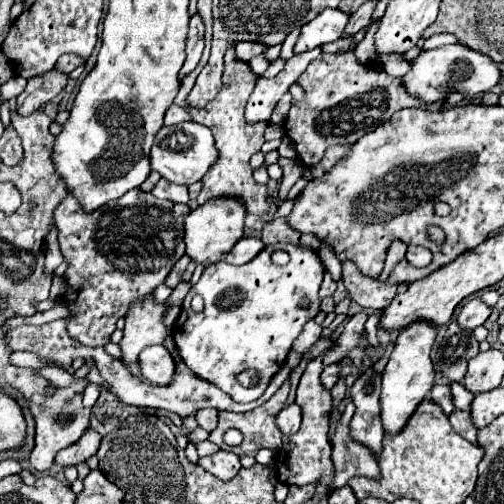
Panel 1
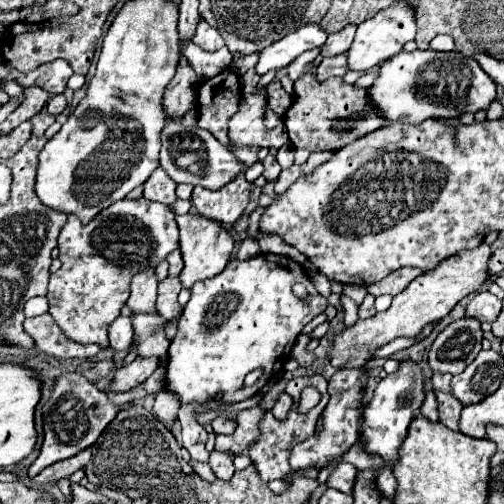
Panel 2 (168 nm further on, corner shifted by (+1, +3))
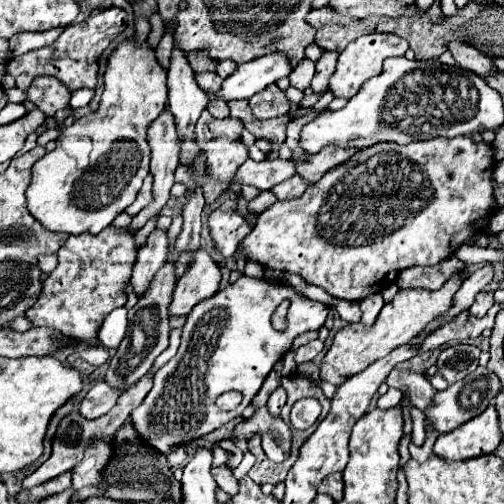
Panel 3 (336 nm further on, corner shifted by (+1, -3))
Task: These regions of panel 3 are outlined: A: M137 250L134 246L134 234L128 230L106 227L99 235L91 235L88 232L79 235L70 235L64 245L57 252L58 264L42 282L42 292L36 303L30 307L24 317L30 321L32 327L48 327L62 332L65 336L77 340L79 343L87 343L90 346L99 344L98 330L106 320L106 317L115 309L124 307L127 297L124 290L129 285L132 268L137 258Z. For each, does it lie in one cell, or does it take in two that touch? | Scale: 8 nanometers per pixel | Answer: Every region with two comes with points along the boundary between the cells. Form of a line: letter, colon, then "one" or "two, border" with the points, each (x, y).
A: one

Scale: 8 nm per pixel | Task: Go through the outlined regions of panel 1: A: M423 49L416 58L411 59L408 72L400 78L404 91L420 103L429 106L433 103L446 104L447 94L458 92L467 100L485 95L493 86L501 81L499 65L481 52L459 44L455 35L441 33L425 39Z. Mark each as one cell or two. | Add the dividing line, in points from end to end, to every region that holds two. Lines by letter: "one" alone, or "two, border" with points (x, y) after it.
A: two, border (457, 43), (440, 45), (423, 49)

